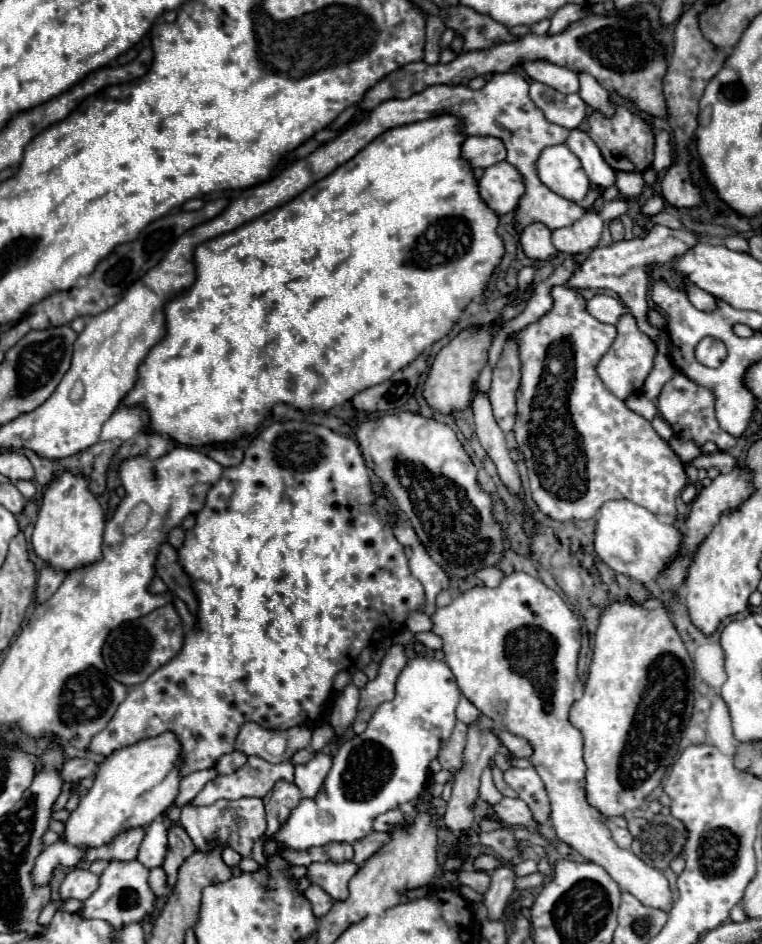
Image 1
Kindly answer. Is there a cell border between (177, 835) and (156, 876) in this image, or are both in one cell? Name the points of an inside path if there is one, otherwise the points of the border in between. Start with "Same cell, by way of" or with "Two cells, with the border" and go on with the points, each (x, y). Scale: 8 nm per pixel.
Two cells, with the border (162, 866), (166, 873), (167, 887), (172, 888)

